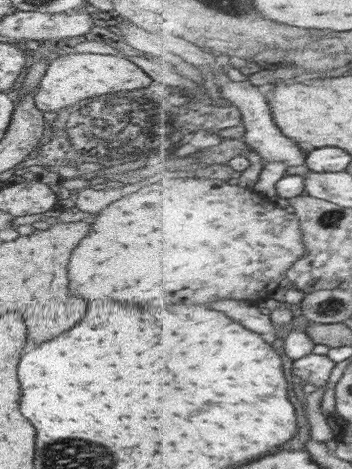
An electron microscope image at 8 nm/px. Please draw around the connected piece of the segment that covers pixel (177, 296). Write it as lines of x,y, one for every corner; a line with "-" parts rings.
190,179
190,183
174,183
174,187
146,187
146,191
138,191
138,195
126,195
126,199
118,199
118,203
110,203
108,207
104,207
94,223
92,223
92,233
88,233
86,237
80,239
80,243
74,247
74,251
70,253
70,261
68,261
68,289
70,289
70,295
72,297
80,297
80,299
86,299
86,301
92,301
92,299
112,299
112,301
128,301
128,303
142,303
142,305
148,305
148,303
214,303
214,301
222,301
222,299
236,299
236,300
251,300
256,297
264,297
268,295
270,290
275,290
280,281
287,277
289,270
306,254
306,243
304,243
304,231
302,230
302,223
298,219
296,213
288,213
284,207
278,207
276,203
270,201
267,196
258,193
254,189
248,189
244,187
237,187
236,185
229,185
221,182
218,187
210,187
211,183
202,183
202,179

